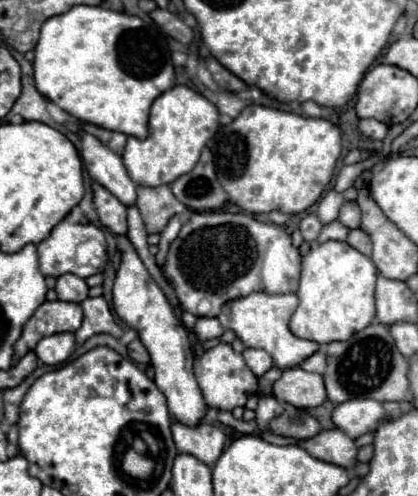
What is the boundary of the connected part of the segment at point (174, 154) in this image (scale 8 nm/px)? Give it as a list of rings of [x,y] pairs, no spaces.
[[[176,85],[152,103],[148,127],[148,139],[128,137],[122,159],[134,183],[158,187],[164,183],[172,183],[174,179],[194,169],[202,149],[208,145],[208,141],[214,137],[218,129],[218,109],[190,87]]]

